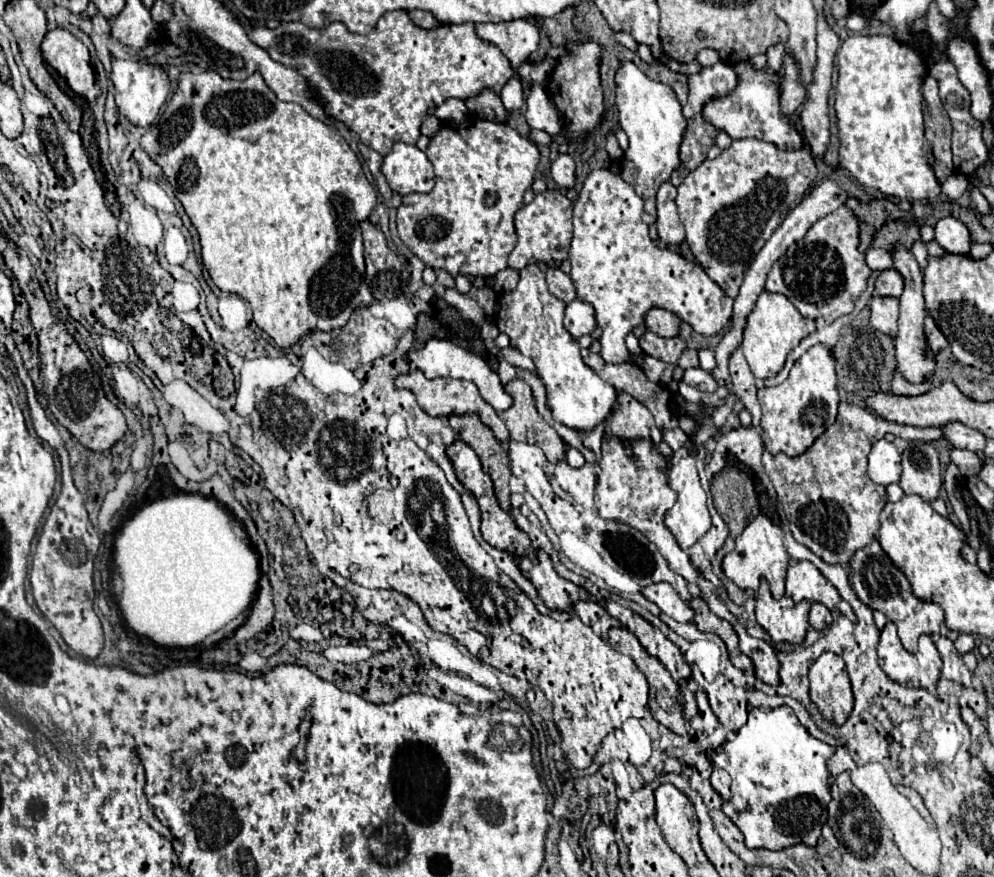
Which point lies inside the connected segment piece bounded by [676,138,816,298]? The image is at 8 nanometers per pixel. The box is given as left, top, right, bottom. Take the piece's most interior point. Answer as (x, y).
(729, 206)

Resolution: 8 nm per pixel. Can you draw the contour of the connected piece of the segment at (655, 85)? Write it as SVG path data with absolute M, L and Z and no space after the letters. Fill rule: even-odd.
M622 62L616 72L616 106L620 114L620 128L626 132L630 146L620 164L620 176L634 186L636 194L644 200L642 220L656 222L656 188L670 180L670 174L680 166L678 148L686 128L676 92L662 82L648 78L634 62Z

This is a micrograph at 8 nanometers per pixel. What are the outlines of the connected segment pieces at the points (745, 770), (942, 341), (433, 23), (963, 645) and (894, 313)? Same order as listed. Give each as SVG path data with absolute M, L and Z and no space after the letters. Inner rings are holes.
M778 706L778 708L748 708L748 722L736 732L736 736L732 738L732 740L728 740L728 742L724 742L718 750L714 750L712 752L712 766L714 766L714 770L712 770L712 778L710 778L710 782L712 782L712 786L716 788L716 792L722 796L722 800L724 800L724 806L722 806L722 810L724 810L724 814L740 828L740 832L744 834L744 838L746 838L746 846L748 848L766 848L766 850L784 850L784 848L788 848L788 846L794 846L794 844L808 844L808 846L816 846L816 840L818 840L818 836L820 836L820 830L822 830L822 826L826 824L826 818L828 818L828 812L826 812L826 806L828 806L828 802L830 802L830 784L828 784L828 770L826 770L826 762L828 762L828 758L834 754L834 748L832 746L828 746L828 744L824 744L824 742L820 742L820 740L816 740L816 738L812 738L808 732L806 732L806 728L798 722L798 718L794 716L794 712L792 712L792 708L790 706Z
M926 316L926 336L928 336L928 344L930 344L930 348L932 348L934 354L938 354L942 348L948 346L946 336L940 332L940 328L932 320L932 316Z
M410 10L410 20L420 28L436 28L440 22L426 10Z
M960 634L958 640L954 642L954 646L956 646L956 650L958 650L960 654L966 654L966 652L974 650L974 638L972 638L970 634Z
M874 296L870 310L872 310L870 324L876 330L894 336L896 334L896 322L898 322L898 298L894 298L894 296Z

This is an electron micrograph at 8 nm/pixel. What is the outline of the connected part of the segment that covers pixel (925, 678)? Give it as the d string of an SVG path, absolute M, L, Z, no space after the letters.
M888 622L884 628L882 628L882 634L880 634L880 644L878 644L878 664L880 668L898 684L904 684L904 686L912 686L912 688L926 688L928 692L936 694L936 684L938 684L938 678L940 678L940 668L942 668L942 660L940 660L940 654L932 642L932 638L928 634L922 634L920 640L918 640L918 652L908 652L904 650L898 634L896 634L896 626L892 622Z

